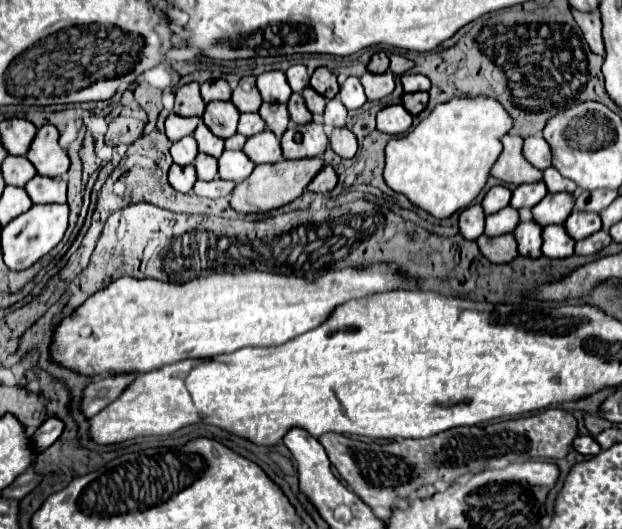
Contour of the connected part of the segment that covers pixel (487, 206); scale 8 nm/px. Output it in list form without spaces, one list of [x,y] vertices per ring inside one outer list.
[[[494,186],[486,192],[484,200],[482,200],[482,208],[486,214],[492,214],[492,212],[498,212],[500,208],[508,206],[510,202],[510,196],[512,192],[506,188],[506,186]]]

